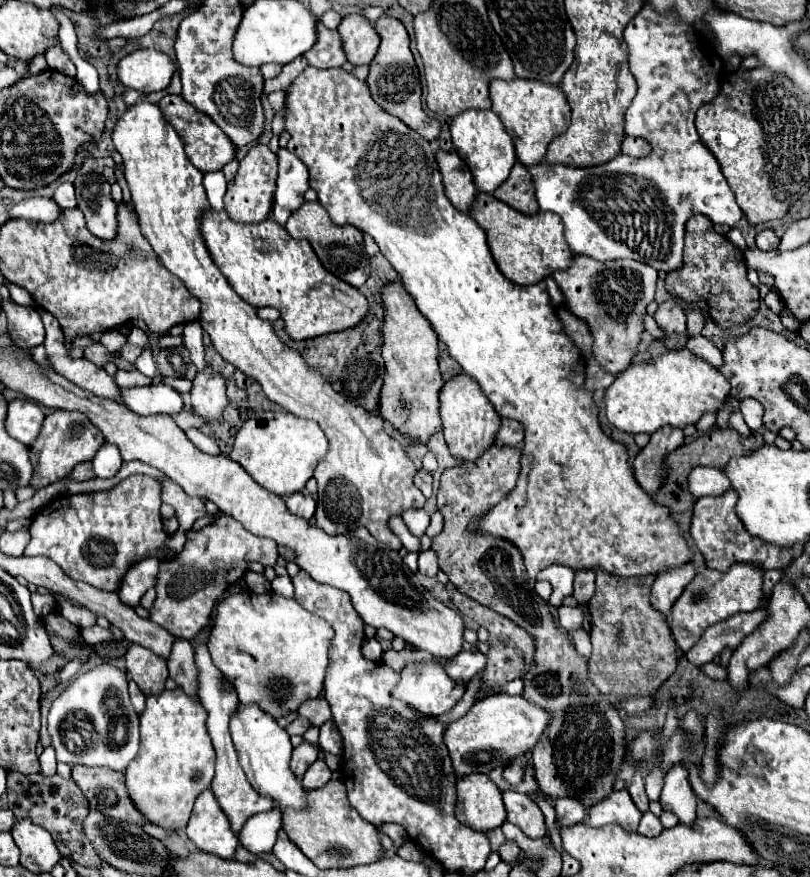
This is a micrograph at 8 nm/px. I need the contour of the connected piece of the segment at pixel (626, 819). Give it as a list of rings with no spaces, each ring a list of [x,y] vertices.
[[[614,790],[602,802],[598,802],[594,810],[588,812],[590,826],[618,824],[626,832],[636,832],[640,818],[642,818],[642,812],[634,806],[628,790]]]

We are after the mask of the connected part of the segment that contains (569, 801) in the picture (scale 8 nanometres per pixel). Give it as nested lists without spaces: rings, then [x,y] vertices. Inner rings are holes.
[[[560,798],[558,802],[554,802],[554,810],[556,810],[556,830],[574,826],[578,822],[584,822],[586,818],[586,810],[582,810],[582,804],[574,802],[574,798]]]

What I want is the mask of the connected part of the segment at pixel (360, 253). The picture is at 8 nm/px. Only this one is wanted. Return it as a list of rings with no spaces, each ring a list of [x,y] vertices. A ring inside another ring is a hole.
[[[304,202],[290,216],[290,220],[286,222],[286,230],[296,240],[306,238],[312,244],[312,248],[314,248],[316,256],[320,258],[322,266],[328,272],[332,272],[334,276],[338,276],[340,280],[348,282],[354,288],[360,288],[368,280],[368,274],[370,274],[370,256],[364,250],[362,232],[358,228],[354,228],[354,226],[336,226],[330,220],[330,216],[324,210],[324,206],[320,206],[320,202]]]

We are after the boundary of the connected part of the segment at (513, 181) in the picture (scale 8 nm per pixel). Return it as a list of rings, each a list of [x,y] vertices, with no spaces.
[[[516,162],[510,176],[494,190],[494,198],[520,210],[522,214],[536,214],[538,204],[534,202],[534,186],[530,186],[530,172],[522,162]]]

